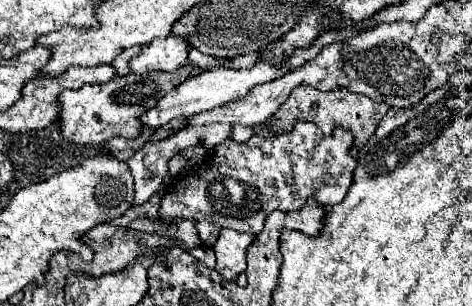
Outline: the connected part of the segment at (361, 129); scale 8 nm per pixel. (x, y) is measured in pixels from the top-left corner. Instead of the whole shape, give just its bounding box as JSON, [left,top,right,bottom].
[254,84,388,158]

